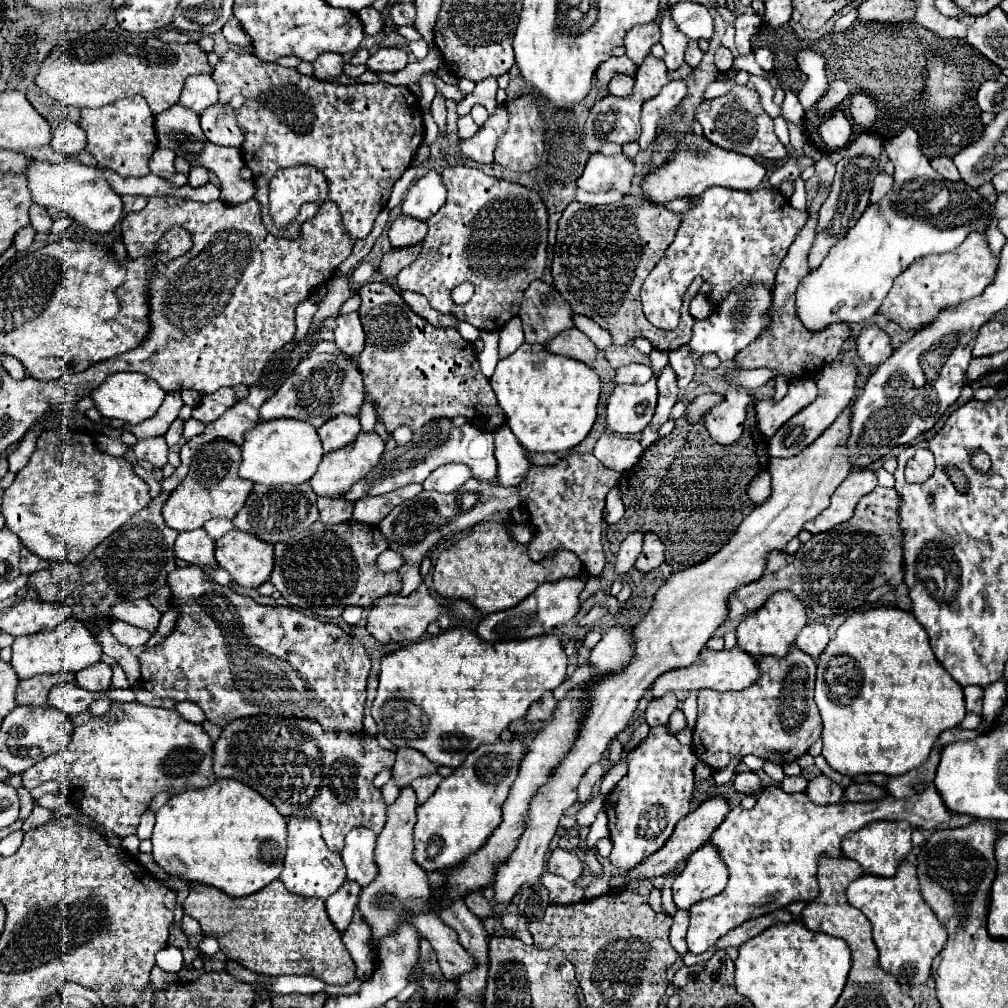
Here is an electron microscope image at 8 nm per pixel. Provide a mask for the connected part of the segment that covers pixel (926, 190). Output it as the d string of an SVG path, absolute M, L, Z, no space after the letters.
M904 130L892 138L886 144L886 152L894 164L892 190L864 210L856 226L830 248L820 268L812 270L796 290L796 316L810 332L826 330L838 322L870 320L890 292L892 282L916 258L954 250L970 232L984 232L988 218L992 218L988 200L976 190L964 186L964 182L948 182L932 170L914 132Z

